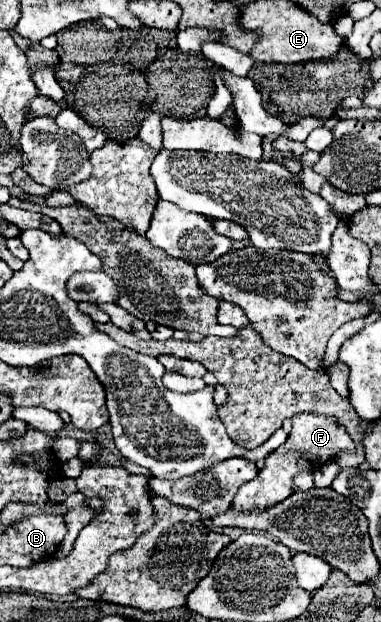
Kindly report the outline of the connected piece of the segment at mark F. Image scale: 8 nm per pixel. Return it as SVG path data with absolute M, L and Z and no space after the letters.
M300 413L292 417L292 439L288 439L284 445L280 445L274 453L266 457L264 467L258 471L258 475L244 483L240 491L234 497L236 509L252 509L252 507L270 507L274 503L284 501L292 495L292 477L300 473L302 469L318 469L320 465L332 461L340 451L354 451L354 441L350 435L332 419L312 413Z

